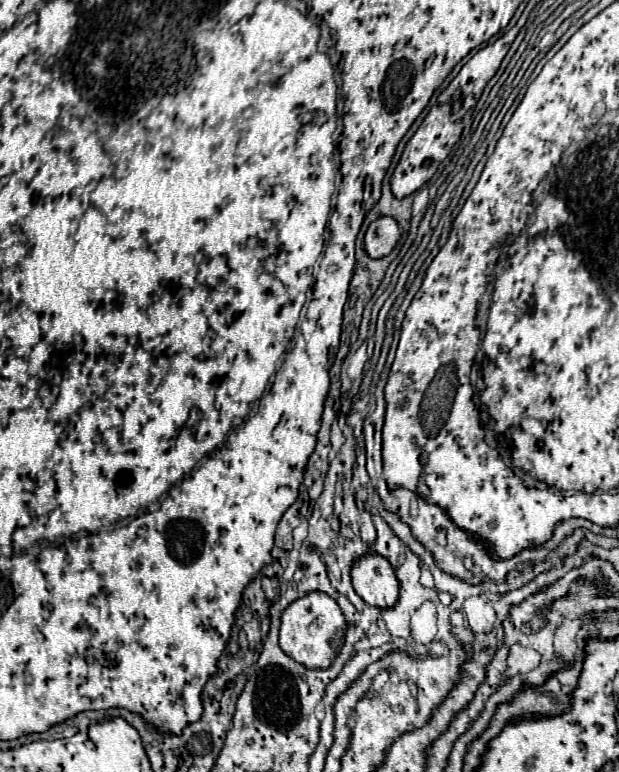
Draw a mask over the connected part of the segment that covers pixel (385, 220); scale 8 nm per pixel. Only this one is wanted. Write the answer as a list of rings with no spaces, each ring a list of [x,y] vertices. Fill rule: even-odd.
[[[382,216],[370,224],[364,238],[364,248],[368,250],[370,258],[384,258],[394,250],[400,236],[398,222],[390,216]]]

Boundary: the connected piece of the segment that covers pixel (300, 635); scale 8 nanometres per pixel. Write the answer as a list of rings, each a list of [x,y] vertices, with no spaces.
[[[310,592],[304,598],[292,602],[282,614],[280,648],[306,668],[328,668],[338,656],[346,634],[346,618],[340,606],[324,592]]]

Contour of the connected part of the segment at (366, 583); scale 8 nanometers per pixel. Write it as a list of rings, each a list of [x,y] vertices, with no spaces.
[[[372,552],[352,566],[352,584],[356,594],[370,606],[386,610],[398,602],[400,582],[386,558]]]

